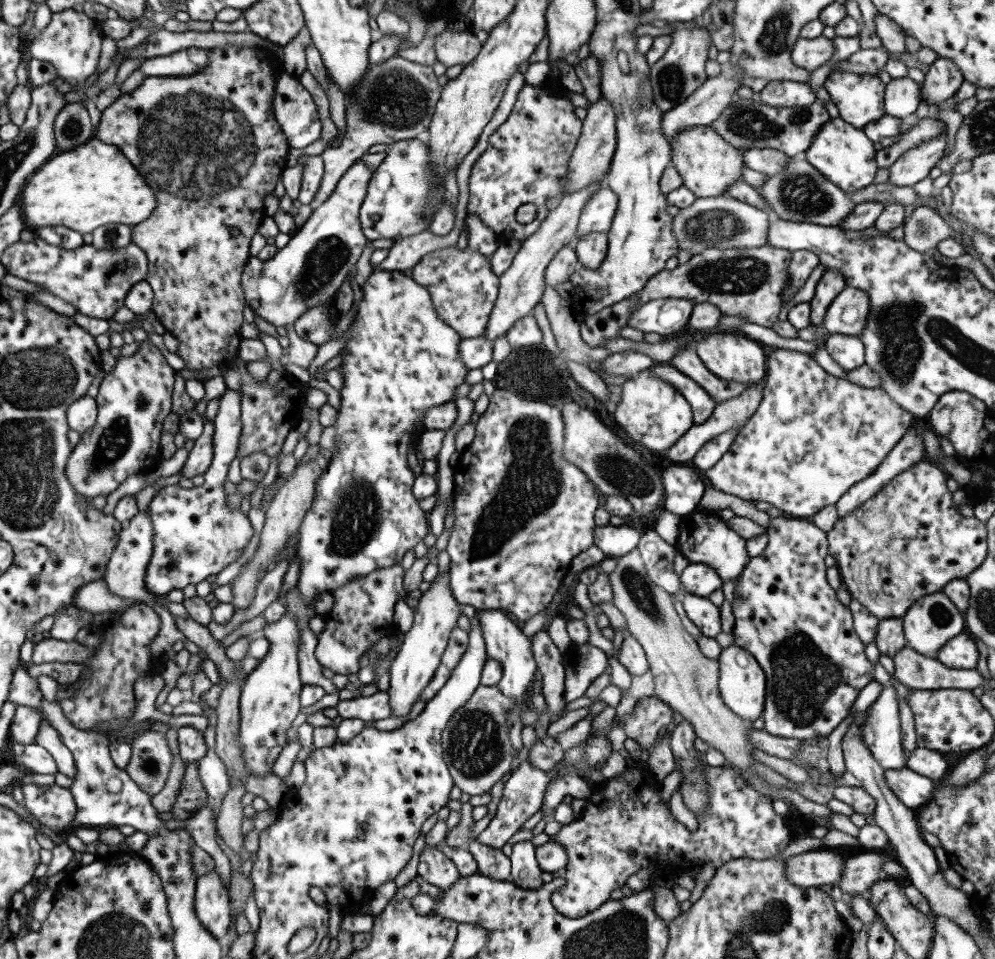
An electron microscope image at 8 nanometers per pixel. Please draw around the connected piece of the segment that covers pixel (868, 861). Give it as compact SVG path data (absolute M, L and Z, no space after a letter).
M857 850L852 853L844 860L837 888L849 895L868 890L874 880L886 876L882 870L885 859L887 857L881 851Z

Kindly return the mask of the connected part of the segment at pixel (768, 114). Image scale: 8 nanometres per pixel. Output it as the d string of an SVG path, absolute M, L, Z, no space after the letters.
M753 93L749 100L735 96L731 104L727 105L727 109L721 112L709 126L717 136L721 136L722 140L738 151L765 148L780 150L787 157L792 157L807 151L811 139L815 137L821 125L829 121L829 118L823 103L817 99L809 106L777 109L763 105L759 101L758 94Z

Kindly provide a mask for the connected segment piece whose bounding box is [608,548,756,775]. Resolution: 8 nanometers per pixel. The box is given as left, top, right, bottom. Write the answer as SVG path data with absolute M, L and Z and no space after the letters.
M637 549L627 552L625 556L614 558L615 568L608 574L609 585L613 594L613 606L625 617L627 629L631 636L641 645L644 650L646 661L648 662L648 671L651 672L653 683L655 684L655 697L661 702L669 705L673 711L678 712L684 720L690 722L694 736L706 742L708 746L713 746L724 756L726 762L748 773L754 774L751 769L751 755L753 754L753 745L748 740L748 732L751 728L751 722L739 718L734 712L731 712L721 701L718 692L718 662L711 660L701 654L696 640L693 639L684 630L680 622L680 616L671 605L670 592L657 587L647 577L645 567L643 567L641 558Z

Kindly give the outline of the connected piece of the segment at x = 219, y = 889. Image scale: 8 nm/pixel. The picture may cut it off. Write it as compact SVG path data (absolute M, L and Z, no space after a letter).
M215 871L196 878L194 911L203 927L217 940L230 924L228 890Z

